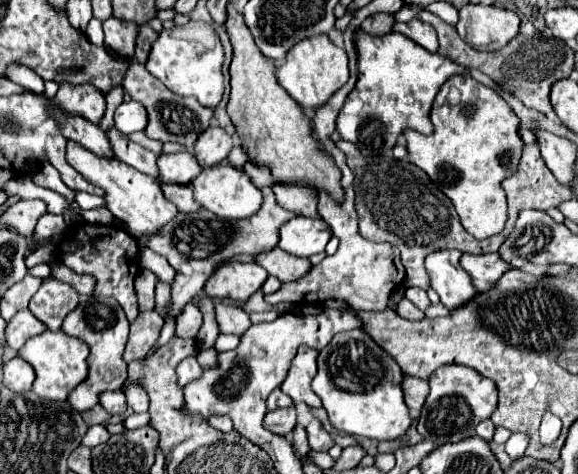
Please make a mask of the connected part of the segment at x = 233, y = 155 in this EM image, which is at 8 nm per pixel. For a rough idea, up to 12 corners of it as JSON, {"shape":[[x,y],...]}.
{"shape":[[239,139],[231,149],[227,161],[235,167],[243,167],[249,161]]}

